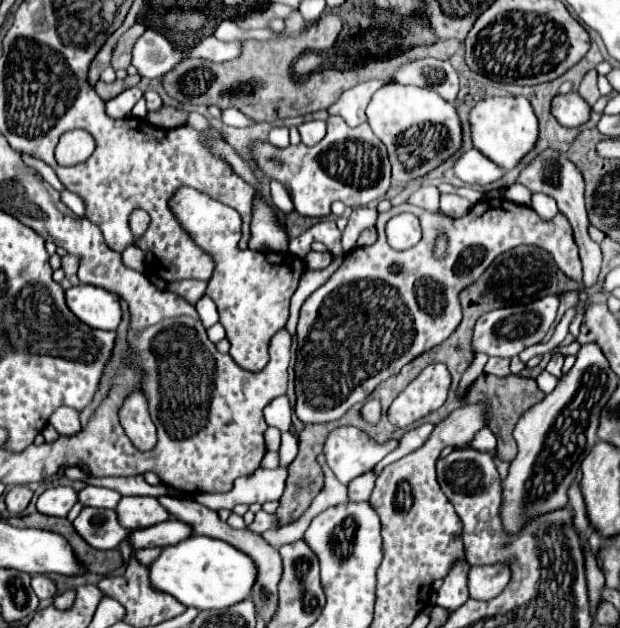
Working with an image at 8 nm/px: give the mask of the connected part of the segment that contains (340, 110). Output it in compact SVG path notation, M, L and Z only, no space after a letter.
M368 81L368 83L360 83L352 89L348 89L330 109L330 115L340 115L350 127L356 127L360 123L366 121L366 105L372 97L374 91L378 91L382 87L382 81Z

